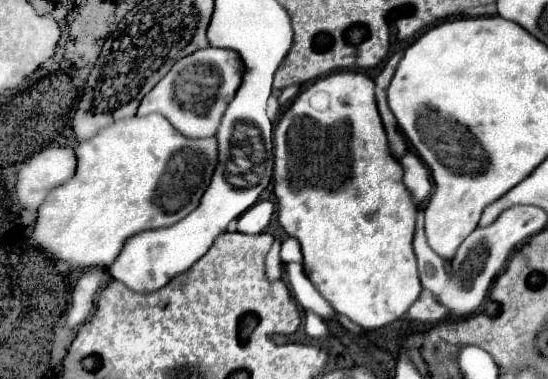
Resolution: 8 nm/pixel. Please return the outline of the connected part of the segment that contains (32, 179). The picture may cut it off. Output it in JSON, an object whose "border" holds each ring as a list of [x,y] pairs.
{"border":[[[52,147],[32,155],[28,161],[22,163],[22,169],[16,177],[18,203],[28,211],[36,211],[48,191],[68,181],[74,169],[76,157],[74,149],[70,147]]]}

